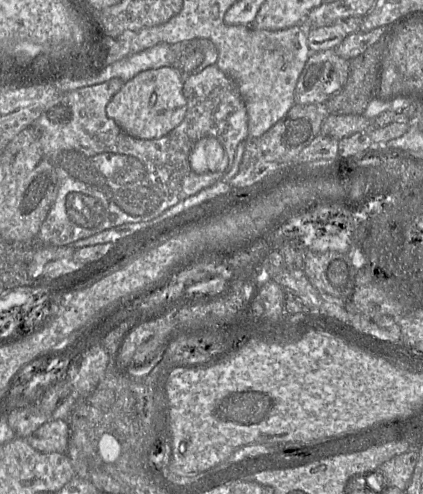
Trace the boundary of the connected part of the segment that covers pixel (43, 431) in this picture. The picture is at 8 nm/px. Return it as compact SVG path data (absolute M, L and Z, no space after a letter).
M49 420L25 437L26 442L40 452L66 453L70 426L67 420Z

